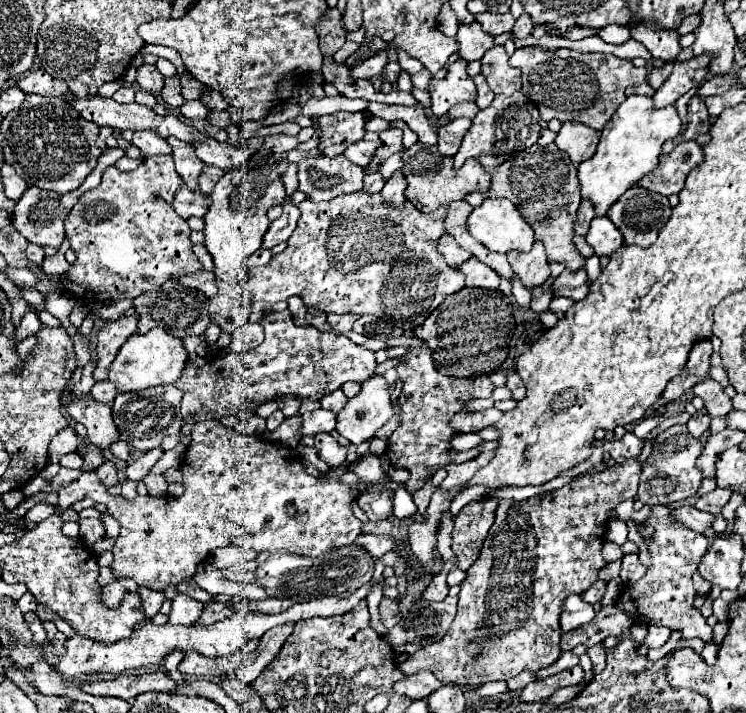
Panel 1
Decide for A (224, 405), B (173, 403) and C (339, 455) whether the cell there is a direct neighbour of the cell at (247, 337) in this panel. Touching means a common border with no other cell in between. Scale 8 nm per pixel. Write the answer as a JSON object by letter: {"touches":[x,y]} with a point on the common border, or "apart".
{"A":{"touches":[252,348]},"B":"apart","C":"apart"}

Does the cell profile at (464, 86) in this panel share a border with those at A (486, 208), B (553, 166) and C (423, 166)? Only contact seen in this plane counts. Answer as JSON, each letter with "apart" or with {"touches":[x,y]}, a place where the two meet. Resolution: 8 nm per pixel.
{"A":"apart","B":"apart","C":"apart"}

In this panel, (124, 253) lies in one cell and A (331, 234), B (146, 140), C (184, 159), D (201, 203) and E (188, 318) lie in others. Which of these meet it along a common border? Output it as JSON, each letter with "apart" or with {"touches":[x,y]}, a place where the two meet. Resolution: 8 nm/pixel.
{"A":"apart","B":{"touches":[157,154]},"C":{"touches":[176,169]},"D":{"touches":[172,205]},"E":{"touches":[156,289]}}

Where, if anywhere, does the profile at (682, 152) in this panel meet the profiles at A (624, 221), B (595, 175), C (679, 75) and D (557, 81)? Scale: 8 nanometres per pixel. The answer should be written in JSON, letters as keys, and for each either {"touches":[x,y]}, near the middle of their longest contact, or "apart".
{"A":{"touches":[652,190]},"B":{"touches":[652,171]},"C":"apart","D":"apart"}

